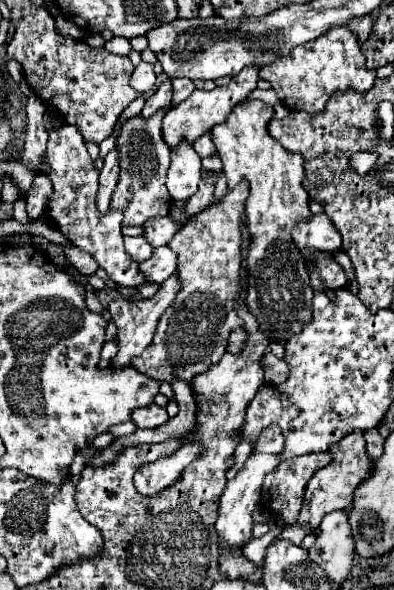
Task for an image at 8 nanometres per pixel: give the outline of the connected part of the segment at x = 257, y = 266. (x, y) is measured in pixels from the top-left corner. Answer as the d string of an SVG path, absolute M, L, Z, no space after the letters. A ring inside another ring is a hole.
M247 98L247 100L239 102L229 112L229 118L225 122L213 126L211 138L215 142L219 158L223 160L223 170L225 170L229 188L239 184L241 178L249 180L251 192L245 202L245 212L247 212L247 222L249 222L247 226L251 232L251 246L249 246L249 254L247 254L247 262L249 262L247 306L257 316L261 330L267 334L267 338L283 344L283 342L287 342L287 338L291 334L301 332L305 322L309 322L309 318L311 318L311 298L315 296L315 290L309 286L309 274L307 274L303 254L291 240L291 226L301 220L309 220L311 212L307 208L309 194L305 192L305 188L301 184L303 158L301 158L301 154L293 154L293 152L285 150L277 140L273 140L273 136L267 130L271 118L273 118L273 106L269 106L261 100Z

